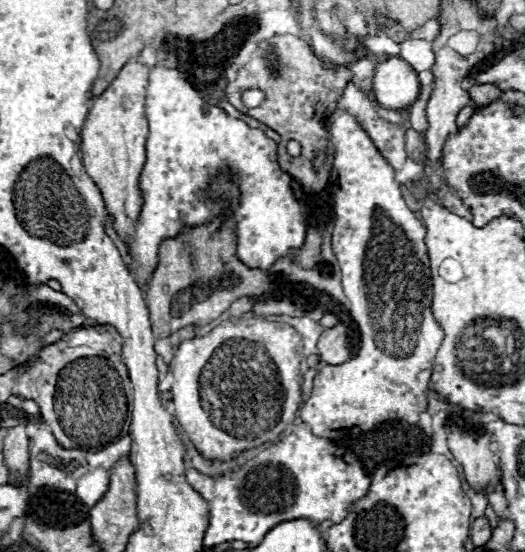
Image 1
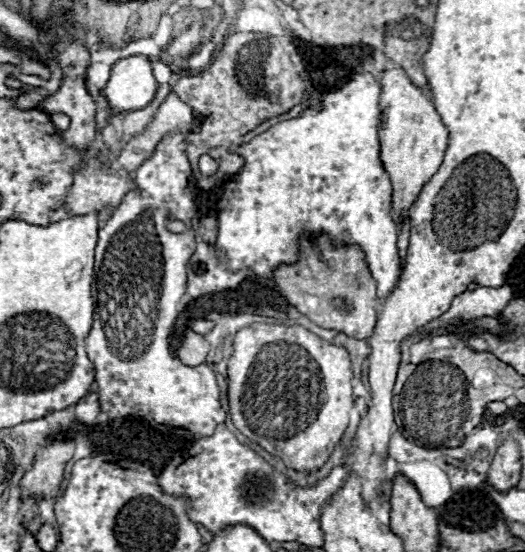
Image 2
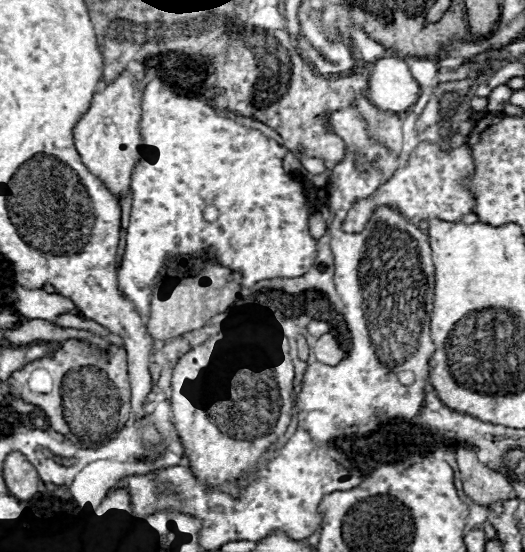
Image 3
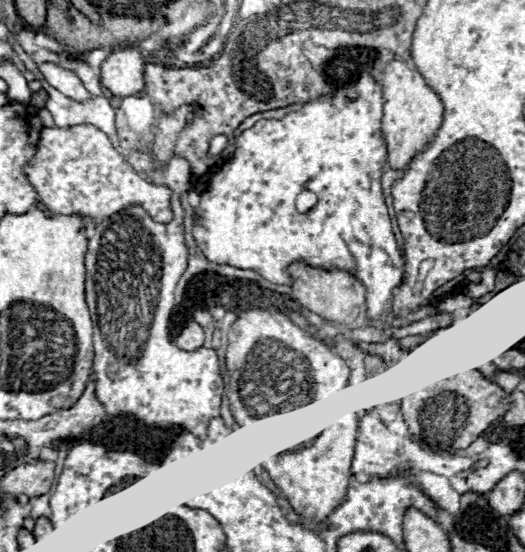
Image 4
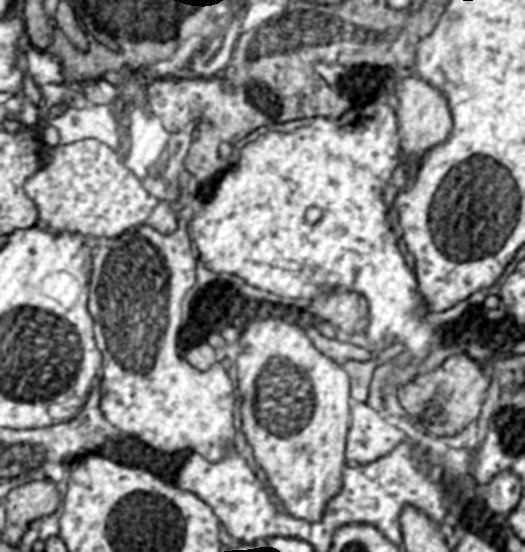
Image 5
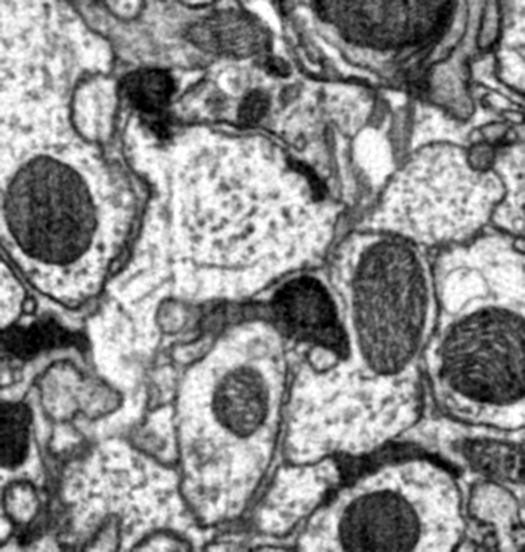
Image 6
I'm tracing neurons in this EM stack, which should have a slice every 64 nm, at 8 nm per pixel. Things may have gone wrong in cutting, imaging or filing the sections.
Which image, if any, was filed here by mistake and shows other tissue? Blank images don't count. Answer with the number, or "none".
none

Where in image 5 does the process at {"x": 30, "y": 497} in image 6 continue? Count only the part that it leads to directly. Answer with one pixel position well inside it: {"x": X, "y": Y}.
{"x": 503, "y": 497}

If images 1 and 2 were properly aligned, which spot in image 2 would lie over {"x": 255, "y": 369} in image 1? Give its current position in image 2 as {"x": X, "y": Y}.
{"x": 269, "y": 369}

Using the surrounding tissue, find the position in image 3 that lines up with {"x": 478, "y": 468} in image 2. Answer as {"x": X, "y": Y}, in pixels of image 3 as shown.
{"x": 46, "y": 468}

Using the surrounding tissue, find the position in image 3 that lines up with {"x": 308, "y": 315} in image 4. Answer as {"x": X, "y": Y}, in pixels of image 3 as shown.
{"x": 211, "y": 323}

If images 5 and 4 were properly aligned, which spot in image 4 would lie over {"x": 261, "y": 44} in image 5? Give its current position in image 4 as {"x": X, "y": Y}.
{"x": 256, "y": 35}

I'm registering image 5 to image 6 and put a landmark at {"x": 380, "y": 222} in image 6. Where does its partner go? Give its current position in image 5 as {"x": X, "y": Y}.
{"x": 144, "y": 222}

